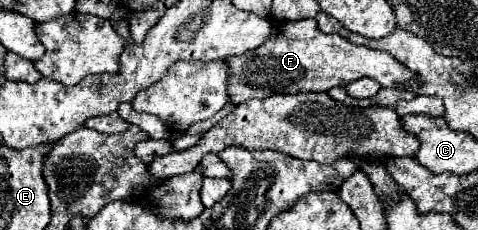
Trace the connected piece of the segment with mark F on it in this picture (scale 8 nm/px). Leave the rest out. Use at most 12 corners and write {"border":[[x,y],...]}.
{"border":[[283,22],[229,66],[231,104],[417,80],[391,54]]}

